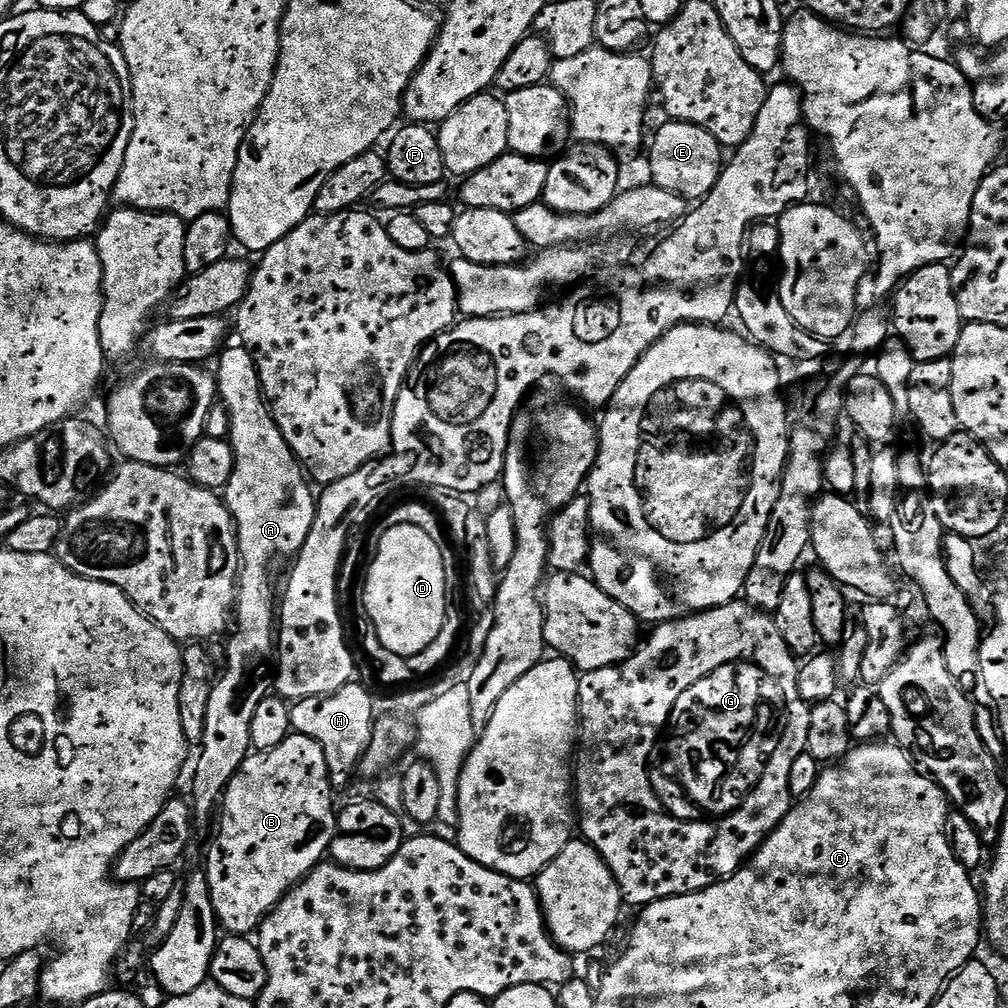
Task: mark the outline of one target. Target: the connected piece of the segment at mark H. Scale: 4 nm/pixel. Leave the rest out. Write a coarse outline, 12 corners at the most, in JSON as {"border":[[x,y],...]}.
{"border":[[353,682],[291,705],[292,732],[314,738],[328,779],[359,769],[378,711]]}

